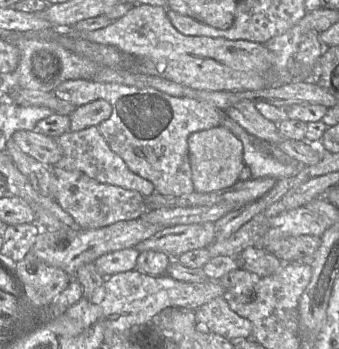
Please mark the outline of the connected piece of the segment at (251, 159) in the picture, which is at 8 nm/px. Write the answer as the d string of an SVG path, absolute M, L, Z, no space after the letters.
M246 130L238 136L243 145L243 163L251 169L251 178L272 177L277 181L296 174L295 166L284 164L258 147L258 141Z

